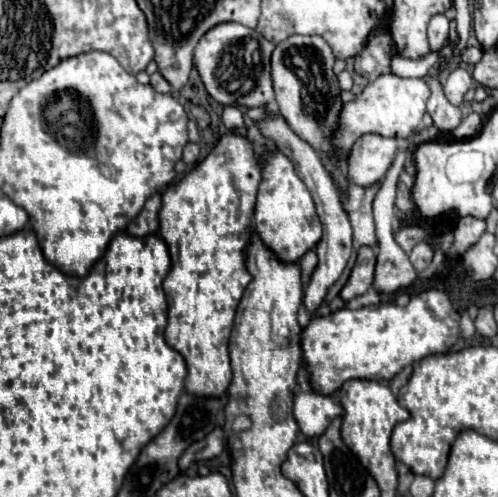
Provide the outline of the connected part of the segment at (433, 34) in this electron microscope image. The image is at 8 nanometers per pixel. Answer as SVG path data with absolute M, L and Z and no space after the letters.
M434 14L428 24L428 40L432 50L440 50L448 38L448 18L444 14Z

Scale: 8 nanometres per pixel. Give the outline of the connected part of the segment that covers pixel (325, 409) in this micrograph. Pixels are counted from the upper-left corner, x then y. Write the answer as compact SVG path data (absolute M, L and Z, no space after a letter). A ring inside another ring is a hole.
M308 382L300 386L300 392L294 400L294 420L300 426L300 432L308 438L320 436L328 424L342 416L344 410L330 396L316 394Z

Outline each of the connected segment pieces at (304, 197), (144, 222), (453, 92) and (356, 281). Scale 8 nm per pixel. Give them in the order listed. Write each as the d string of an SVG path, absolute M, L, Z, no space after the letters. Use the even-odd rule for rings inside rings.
M254 124L248 126L248 138L256 144L256 152L266 160L252 226L266 248L270 248L280 262L298 262L308 250L314 250L322 238L322 224L318 220L314 200L304 182L296 176L292 162L286 156L280 156L280 150L268 146L268 140L260 136L260 130Z
M152 194L142 212L128 224L126 232L132 236L148 236L148 232L158 232L158 210L160 210L160 194Z
M456 68L450 72L450 76L444 84L444 94L446 94L448 102L452 102L454 106L460 106L464 100L464 94L468 92L470 86L472 86L472 76L468 74L468 70Z
M360 248L358 250L358 260L352 268L352 274L348 278L348 282L344 284L344 288L340 290L340 298L344 302L364 294L370 286L372 286L372 280L374 280L374 266L376 266L376 256L374 256L374 250L372 248Z

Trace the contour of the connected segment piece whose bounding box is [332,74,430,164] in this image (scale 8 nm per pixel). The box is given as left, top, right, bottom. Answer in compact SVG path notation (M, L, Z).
M382 74L376 80L368 82L368 86L352 100L342 104L338 114L338 124L332 134L332 146L338 150L338 160L344 164L354 142L368 132L380 136L408 138L422 126L422 116L426 112L426 102L430 98L430 88L424 80L418 78L398 78L394 74Z

